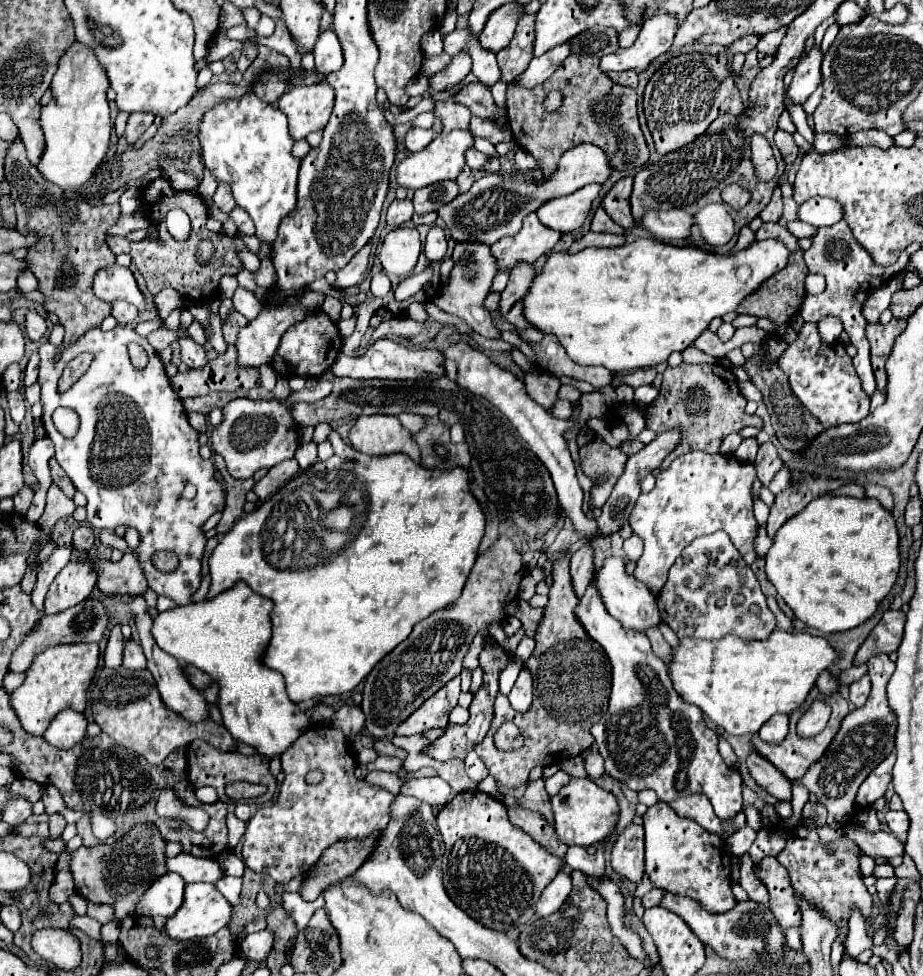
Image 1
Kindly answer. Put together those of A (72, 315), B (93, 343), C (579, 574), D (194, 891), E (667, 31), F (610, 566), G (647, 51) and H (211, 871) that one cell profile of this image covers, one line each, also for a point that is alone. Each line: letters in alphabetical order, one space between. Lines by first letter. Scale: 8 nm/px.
A
B
C
D
E G
F
H

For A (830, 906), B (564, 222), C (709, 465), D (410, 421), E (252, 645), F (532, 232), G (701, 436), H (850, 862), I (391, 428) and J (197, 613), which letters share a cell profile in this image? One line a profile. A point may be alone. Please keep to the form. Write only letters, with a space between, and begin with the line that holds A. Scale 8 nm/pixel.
A H
B
C
D
E J
F
G
I

